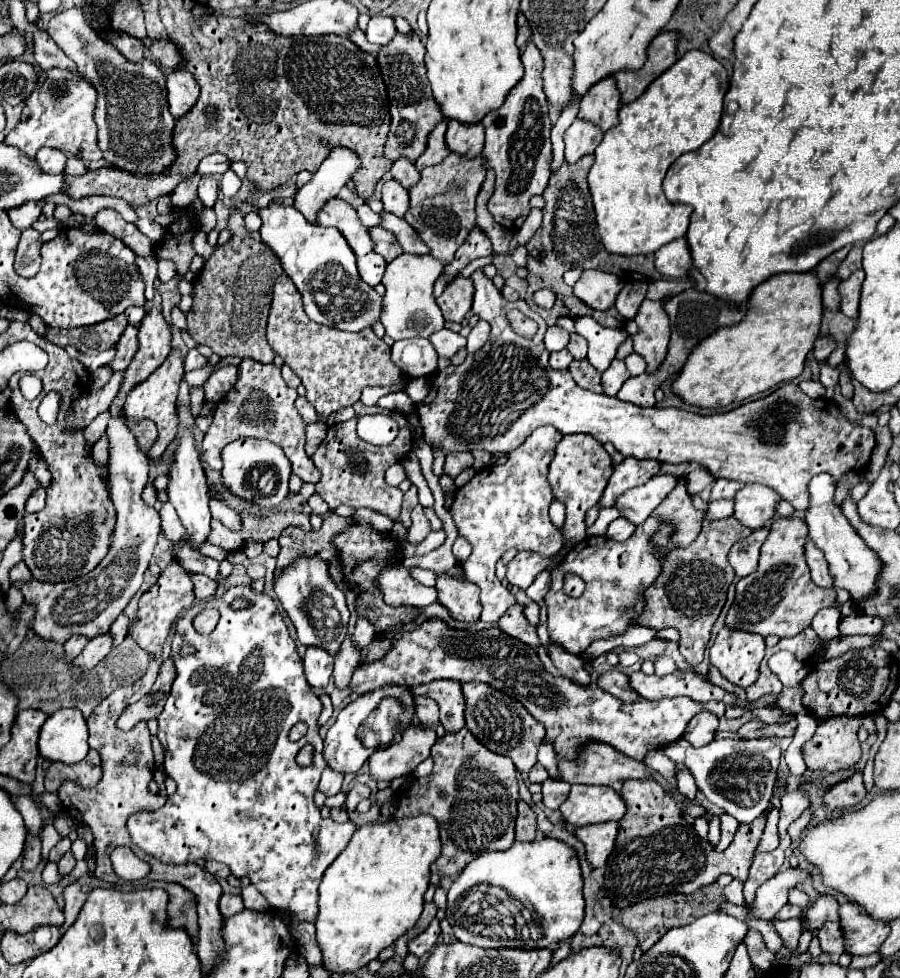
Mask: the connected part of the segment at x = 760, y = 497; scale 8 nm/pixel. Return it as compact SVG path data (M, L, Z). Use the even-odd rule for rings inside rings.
M744 485L734 497L734 517L750 529L766 527L766 523L774 519L780 499L782 497L778 497L774 489L766 489L766 485Z

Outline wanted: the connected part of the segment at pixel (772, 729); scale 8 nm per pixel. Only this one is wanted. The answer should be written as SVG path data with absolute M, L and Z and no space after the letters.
M792 719L788 725L784 723L782 727L776 723L762 723L762 721L748 721L738 729L740 739L762 739L764 735L774 735L774 737L792 737L796 731L796 721Z

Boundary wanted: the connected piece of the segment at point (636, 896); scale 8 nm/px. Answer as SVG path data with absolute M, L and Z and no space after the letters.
M624 781L620 797L626 803L626 815L618 821L620 827L618 827L614 853L610 853L606 861L606 871L604 871L604 891L616 909L624 909L642 899L650 899L650 897L658 897L666 893L690 895L696 889L700 889L700 869L724 869L724 873L732 875L734 879L746 881L748 869L752 865L752 853L764 833L766 815L760 815L750 825L738 825L732 845L724 853L718 853L716 849L712 849L708 841L700 843L700 837L696 835L694 827L684 821L674 797L668 795L656 781Z

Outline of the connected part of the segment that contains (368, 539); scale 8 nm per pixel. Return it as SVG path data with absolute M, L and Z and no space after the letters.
M352 523L348 529L338 533L332 539L332 543L338 551L344 579L348 581L348 587L356 593L356 601L354 601L356 615L366 617L374 625L376 635L386 635L386 633L394 631L398 625L414 623L414 619L420 615L420 609L412 607L412 605L400 605L400 607L386 605L382 601L382 593L380 593L380 585L378 585L378 573L388 565L400 565L400 561L404 559L402 545L398 543L398 539L392 533L380 533L366 523Z

